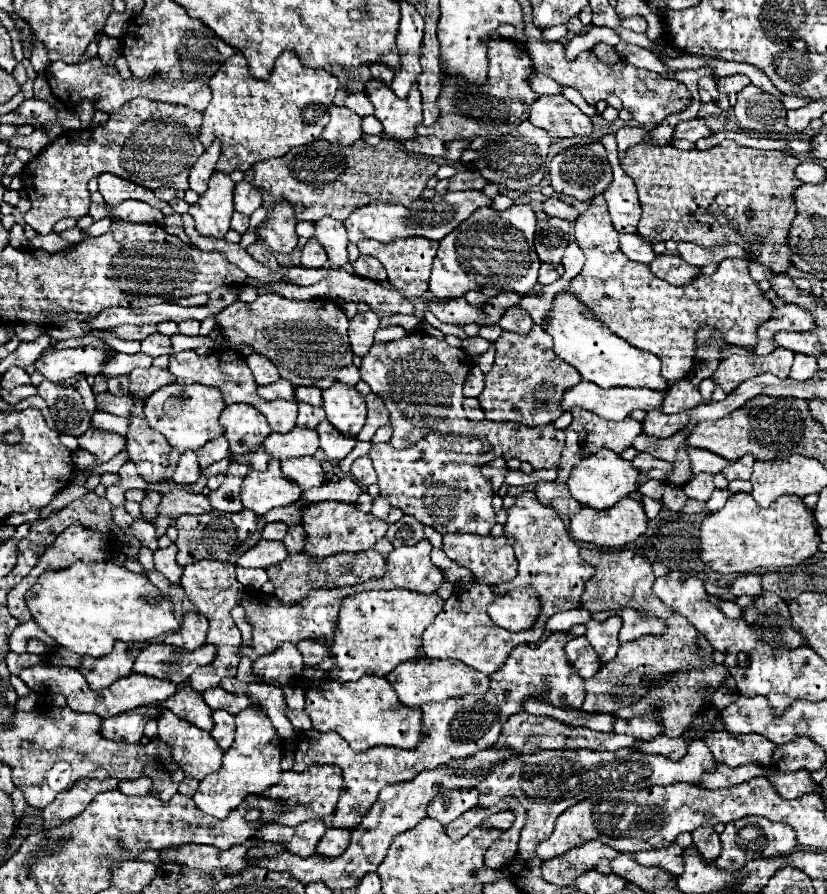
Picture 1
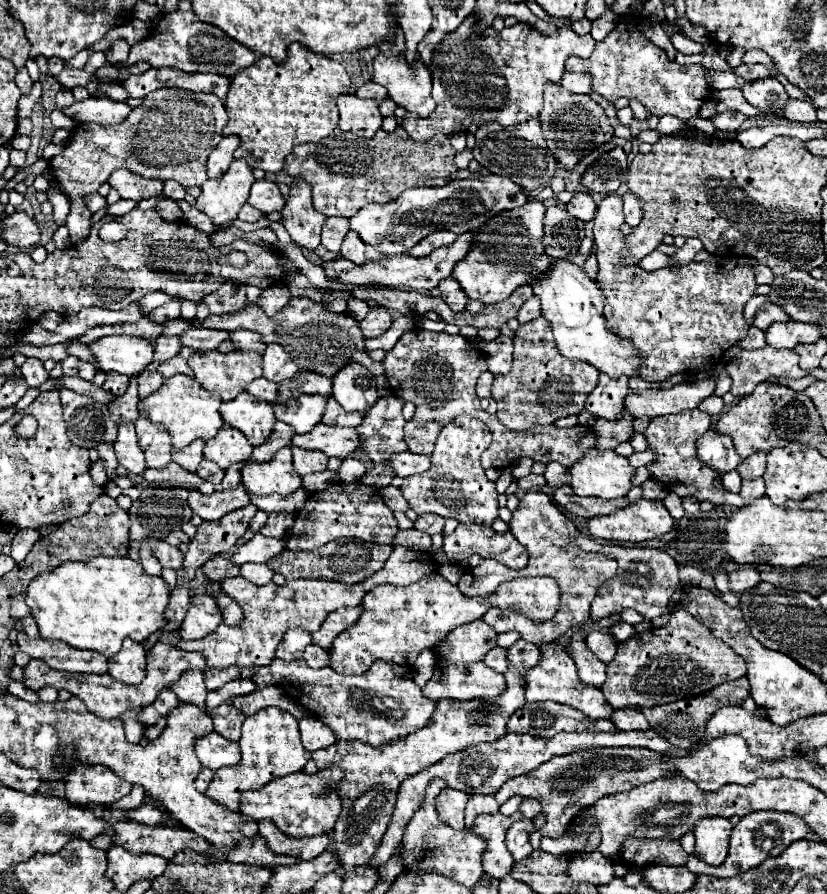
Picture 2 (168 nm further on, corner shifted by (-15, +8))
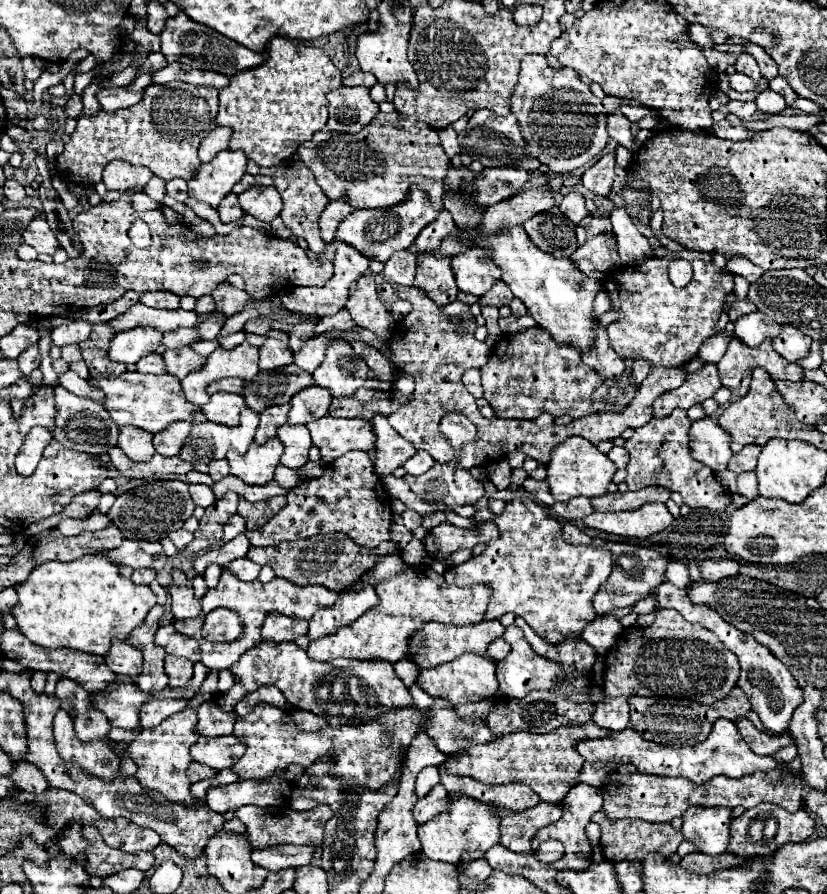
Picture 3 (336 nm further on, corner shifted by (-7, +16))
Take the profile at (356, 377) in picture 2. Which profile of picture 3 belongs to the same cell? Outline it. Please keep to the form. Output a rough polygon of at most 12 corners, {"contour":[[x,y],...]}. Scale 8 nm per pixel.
{"contour":[[344,340],[314,370],[334,398],[364,386],[368,366]]}

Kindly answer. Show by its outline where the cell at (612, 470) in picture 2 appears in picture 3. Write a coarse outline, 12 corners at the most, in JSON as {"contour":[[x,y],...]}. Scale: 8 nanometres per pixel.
{"contour":[[582,436],[554,448],[554,498],[606,494],[616,464]]}

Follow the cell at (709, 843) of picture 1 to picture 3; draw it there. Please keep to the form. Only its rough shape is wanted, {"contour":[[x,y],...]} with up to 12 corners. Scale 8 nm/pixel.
{"contour":[[691,806],[682,834],[702,854],[726,852],[730,810]]}

